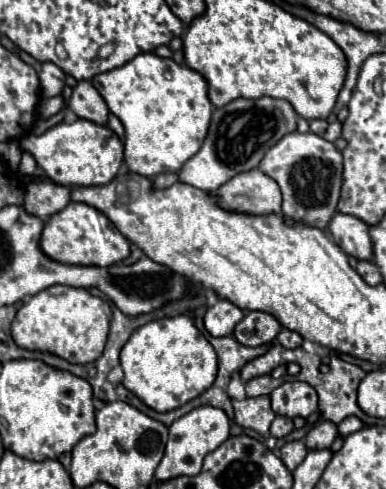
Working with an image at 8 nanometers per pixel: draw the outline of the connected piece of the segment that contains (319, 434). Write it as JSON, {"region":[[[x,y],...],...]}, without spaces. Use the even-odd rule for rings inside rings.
{"region":[[[324,419],[306,433],[304,443],[306,443],[308,449],[328,449],[334,443],[336,437],[338,437],[336,425],[332,421]]]}

